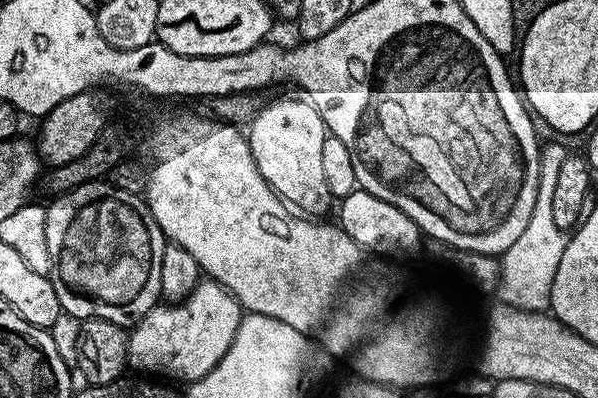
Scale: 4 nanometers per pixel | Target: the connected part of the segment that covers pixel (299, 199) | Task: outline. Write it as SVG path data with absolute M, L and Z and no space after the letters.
M286 97L283 101L274 101L263 104L262 110L254 116L248 126L248 140L250 150L256 159L258 170L264 179L277 191L279 197L287 205L306 215L318 215L314 213L326 213L332 204L332 198L328 191L328 183L324 180L324 139L328 130L324 119L314 108L309 100L297 101L294 97Z

